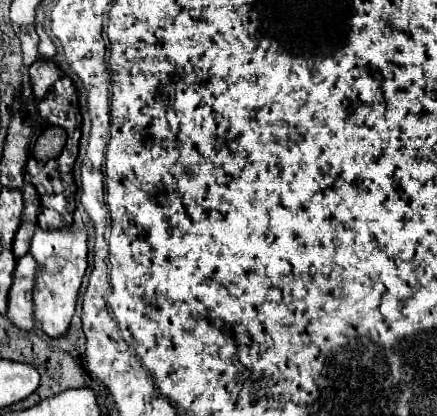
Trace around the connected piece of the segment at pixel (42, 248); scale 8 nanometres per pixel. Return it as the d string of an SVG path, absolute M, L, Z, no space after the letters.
M68 227L68 229L58 229L58 231L44 231L36 229L30 251L28 251L34 261L36 261L36 285L34 285L34 319L40 325L40 329L56 339L62 337L72 321L74 307L76 307L76 297L84 279L84 271L88 267L86 255L88 255L88 245L86 245L86 231Z

